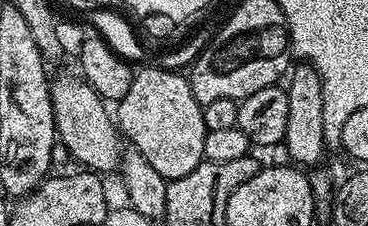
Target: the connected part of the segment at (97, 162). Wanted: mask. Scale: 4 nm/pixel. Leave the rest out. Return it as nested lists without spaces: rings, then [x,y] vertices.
[[[55,74],[50,85],[57,138],[83,168],[95,173],[117,172],[122,161],[124,143],[115,116],[111,108],[110,111],[106,108],[109,107],[107,100],[100,98],[96,89],[89,87],[85,79],[74,75]]]

